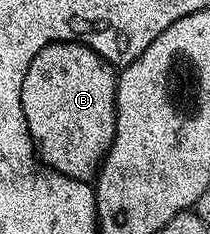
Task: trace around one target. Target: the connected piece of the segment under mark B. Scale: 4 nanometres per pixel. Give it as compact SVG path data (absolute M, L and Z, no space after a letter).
M55 41L33 57L21 87L22 113L39 160L59 174L92 182L116 133L116 70L89 46Z

